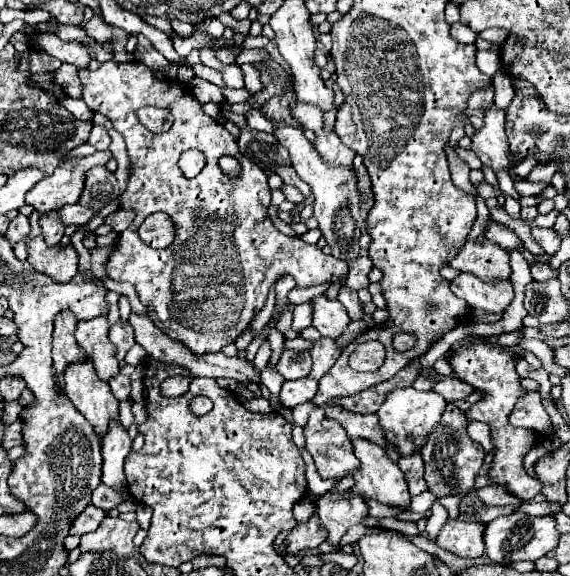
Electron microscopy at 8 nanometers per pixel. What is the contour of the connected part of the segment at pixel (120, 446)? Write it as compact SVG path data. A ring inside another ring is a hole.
M109 422L109 430L103 436L103 484L113 490L127 487L124 473L125 456L131 452L131 438L119 422Z

